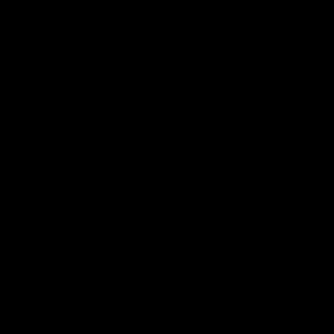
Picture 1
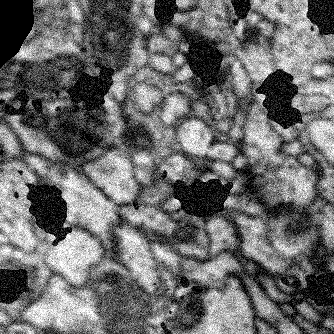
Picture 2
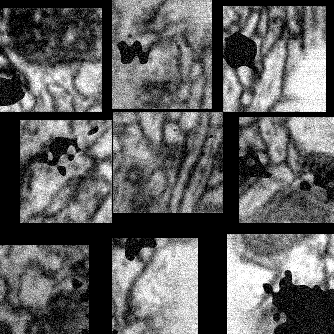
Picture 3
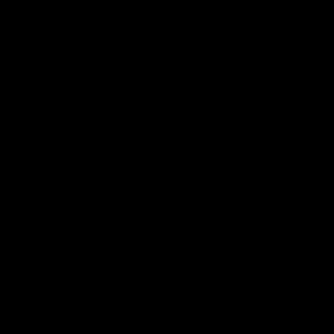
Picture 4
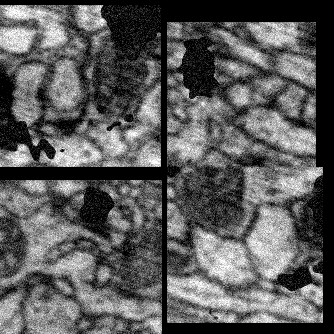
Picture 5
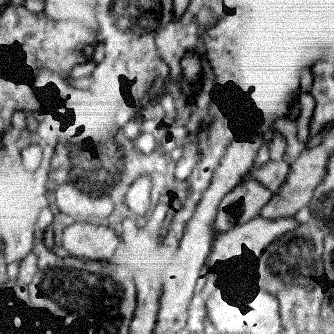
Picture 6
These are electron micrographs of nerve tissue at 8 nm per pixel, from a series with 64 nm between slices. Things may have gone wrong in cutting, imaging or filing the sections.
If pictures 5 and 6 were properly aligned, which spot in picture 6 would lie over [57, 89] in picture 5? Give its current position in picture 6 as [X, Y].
[82, 230]

